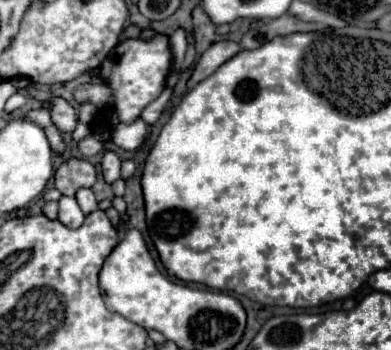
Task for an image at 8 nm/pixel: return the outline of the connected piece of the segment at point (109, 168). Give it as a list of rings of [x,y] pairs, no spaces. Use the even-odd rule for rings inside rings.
[[[106,152],[102,158],[102,176],[106,184],[112,184],[120,178],[120,160],[114,152]]]

